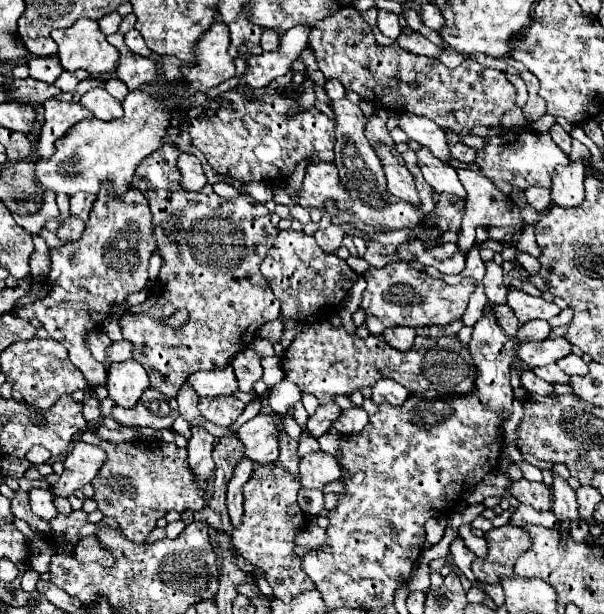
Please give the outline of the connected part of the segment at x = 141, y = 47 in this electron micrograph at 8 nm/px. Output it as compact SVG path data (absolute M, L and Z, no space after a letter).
M131 29L131 31L125 35L125 43L127 43L127 47L129 47L133 53L137 53L137 55L141 55L141 57L149 57L149 55L151 55L151 49L145 45L145 39L141 37L141 33L139 33L137 29Z

